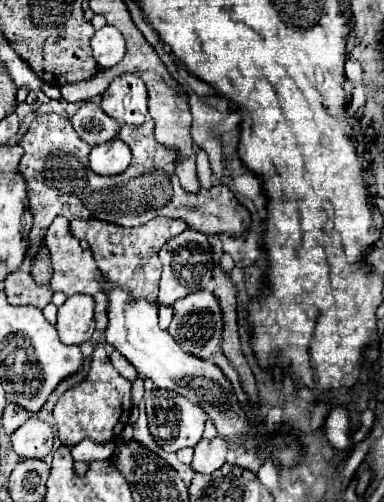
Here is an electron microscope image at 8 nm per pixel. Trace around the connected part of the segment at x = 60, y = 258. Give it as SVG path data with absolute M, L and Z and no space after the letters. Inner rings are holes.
M57 217L51 227L47 229L47 235L45 235L45 241L47 241L47 247L51 249L51 261L53 261L53 277L51 277L51 289L53 291L61 291L65 293L67 297L75 295L75 293L85 293L85 295L91 295L95 299L95 309L99 313L107 311L107 293L103 291L103 287L99 285L99 269L91 257L91 251L83 251L79 241L75 237L69 235L67 231L67 225L69 225L69 219L65 217Z

